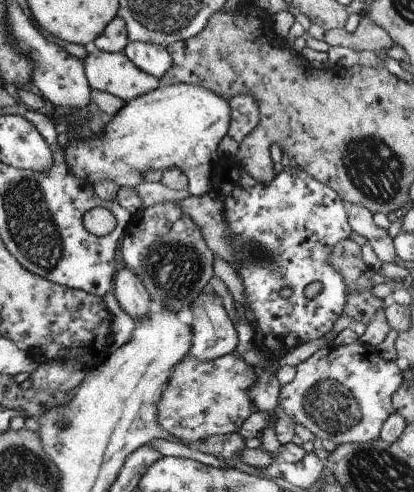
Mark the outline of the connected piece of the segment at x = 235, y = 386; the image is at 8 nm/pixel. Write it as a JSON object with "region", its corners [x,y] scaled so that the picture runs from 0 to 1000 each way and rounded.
{"region":[[[563,715],[519,728],[510,734],[483,736],[457,722],[442,726],[442,734],[423,742],[401,783],[396,783],[384,815],[377,823],[377,858],[408,884],[418,884],[432,896],[476,896],[505,888],[505,884],[558,884],[580,870],[587,854],[616,835],[597,803],[597,789],[611,778],[614,758],[609,746]]]}

